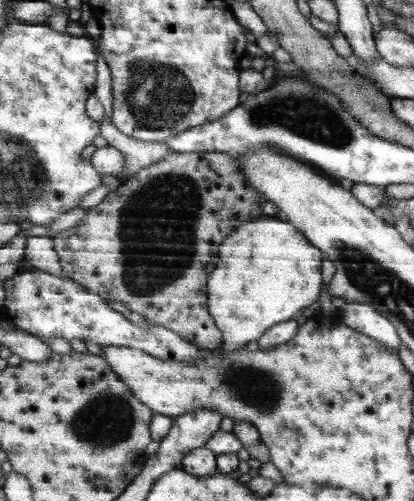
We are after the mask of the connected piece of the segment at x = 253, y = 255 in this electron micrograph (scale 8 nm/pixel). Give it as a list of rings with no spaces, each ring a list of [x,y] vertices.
[[[262,217],[244,222],[223,239],[210,277],[207,278],[209,308],[214,325],[222,333],[222,353],[251,346],[266,329],[278,322],[294,319],[302,308],[318,301],[321,285],[322,252],[309,243],[302,232],[282,218]]]

